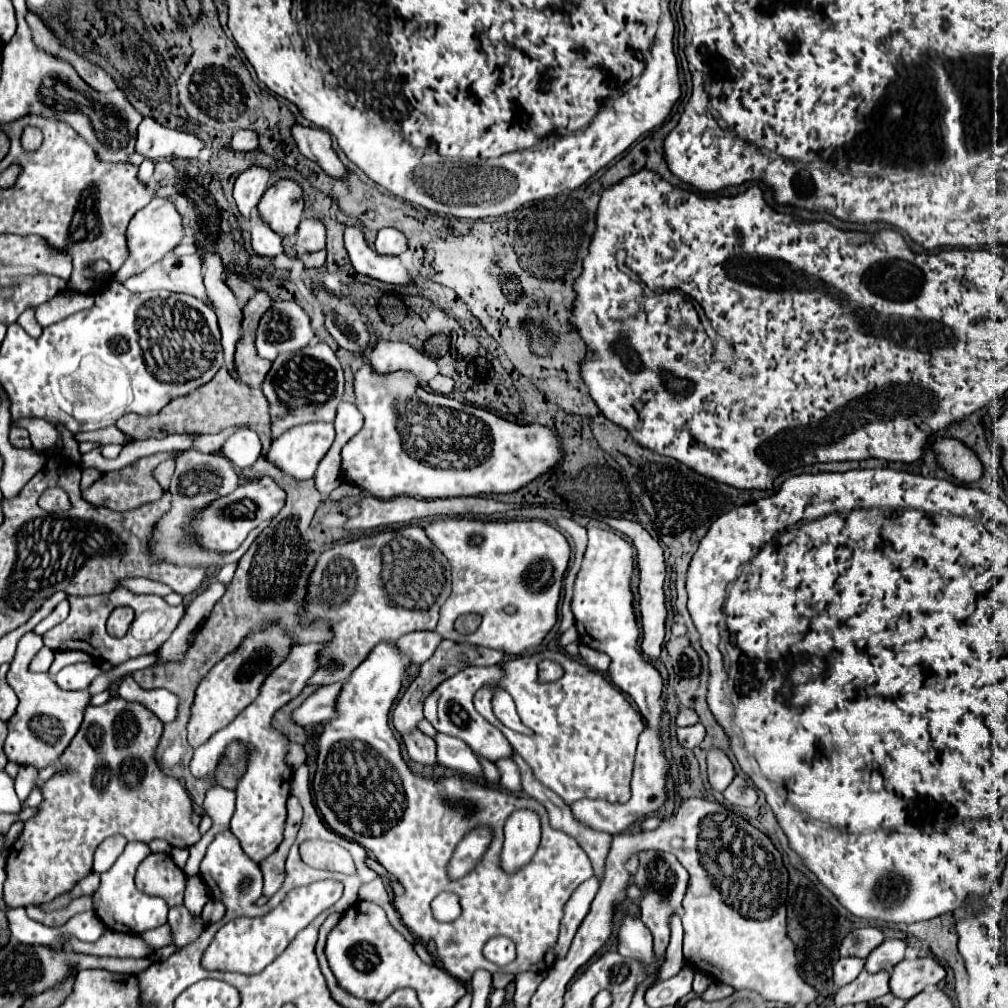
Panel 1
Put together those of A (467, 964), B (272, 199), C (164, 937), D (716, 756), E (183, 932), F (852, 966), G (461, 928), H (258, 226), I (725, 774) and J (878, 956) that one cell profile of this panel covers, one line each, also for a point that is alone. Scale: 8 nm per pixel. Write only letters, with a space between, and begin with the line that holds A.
A G
B
C
D I
E
F
H
J

